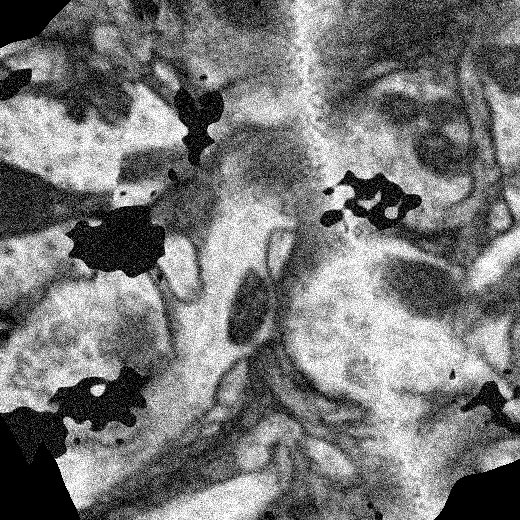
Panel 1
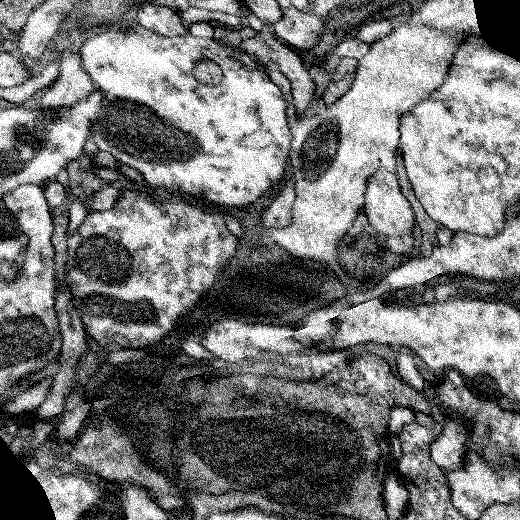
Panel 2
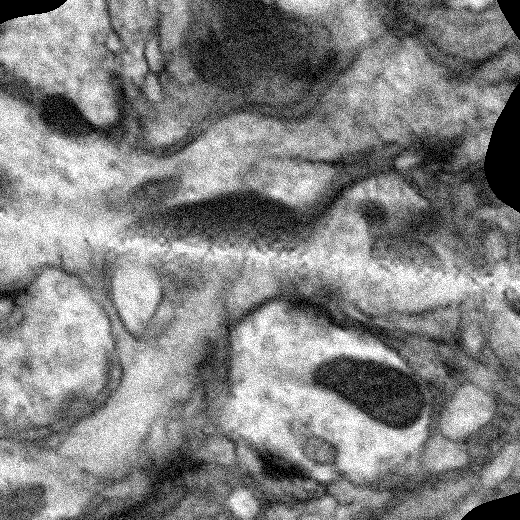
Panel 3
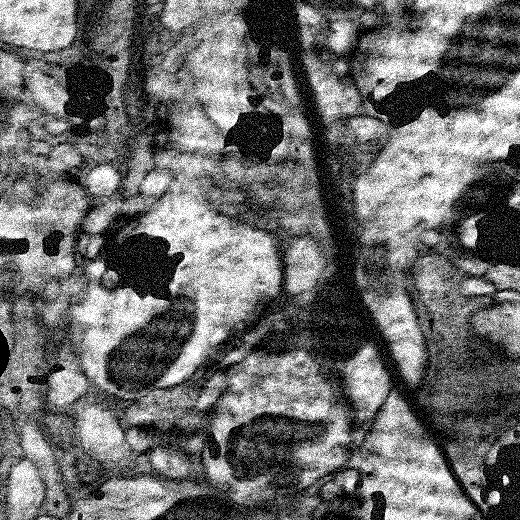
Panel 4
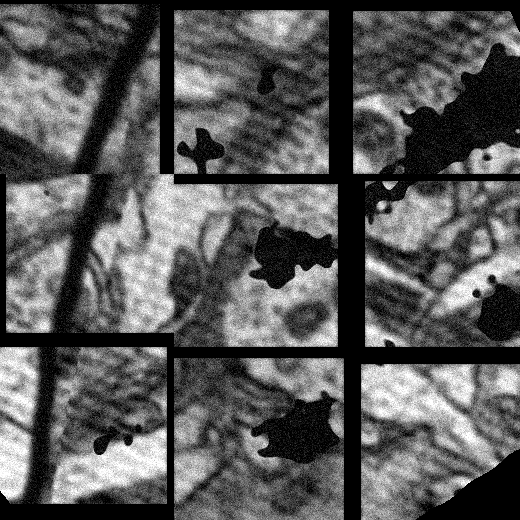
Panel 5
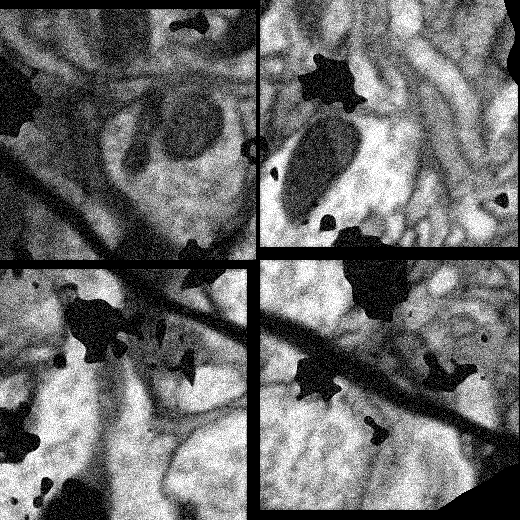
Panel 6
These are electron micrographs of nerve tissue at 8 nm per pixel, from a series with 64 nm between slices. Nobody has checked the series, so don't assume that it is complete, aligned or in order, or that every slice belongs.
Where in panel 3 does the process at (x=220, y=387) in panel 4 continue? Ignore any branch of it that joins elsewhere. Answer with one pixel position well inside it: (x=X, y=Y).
(x=443, y=324)

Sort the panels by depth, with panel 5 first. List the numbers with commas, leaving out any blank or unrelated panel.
5, 1, 2, 6, 3, 4

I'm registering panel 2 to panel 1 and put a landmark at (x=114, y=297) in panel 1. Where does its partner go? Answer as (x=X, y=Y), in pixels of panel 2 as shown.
(x=451, y=174)

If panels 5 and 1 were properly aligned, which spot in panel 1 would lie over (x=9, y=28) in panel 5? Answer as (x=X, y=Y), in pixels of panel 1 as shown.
(x=14, y=64)

